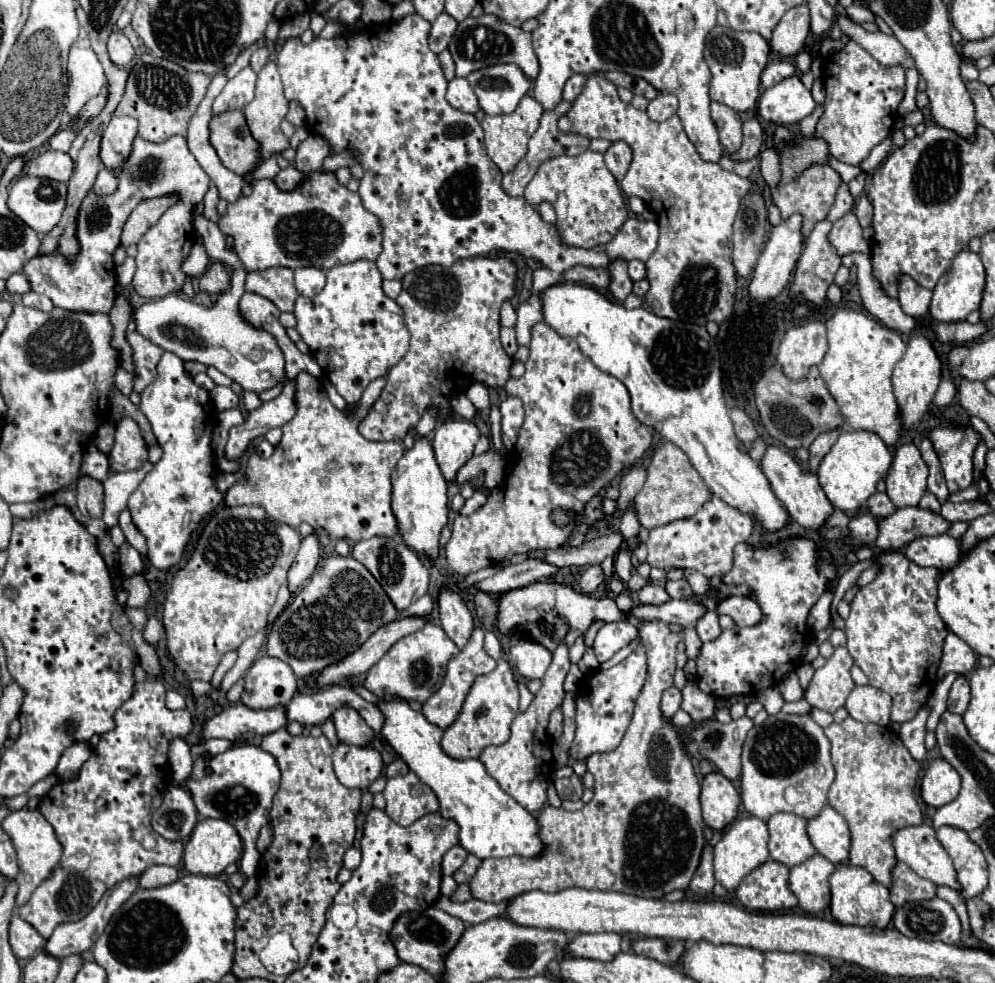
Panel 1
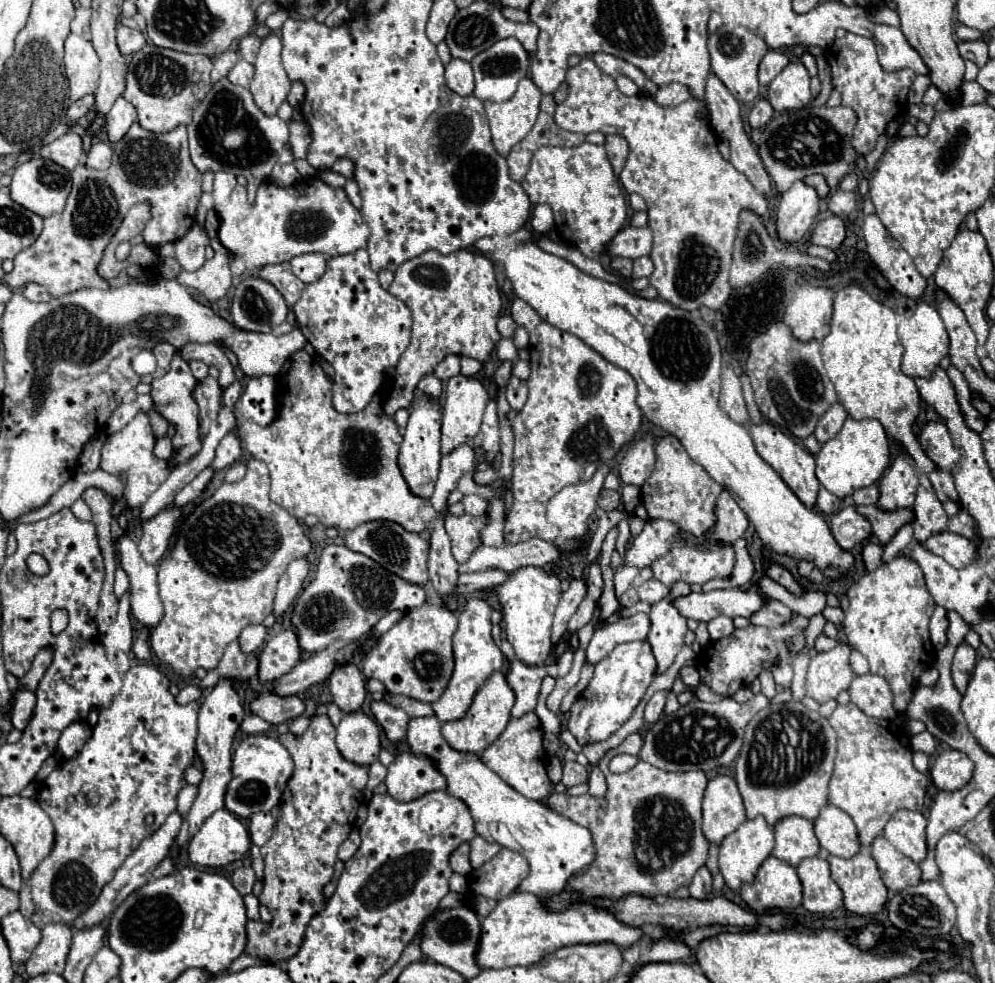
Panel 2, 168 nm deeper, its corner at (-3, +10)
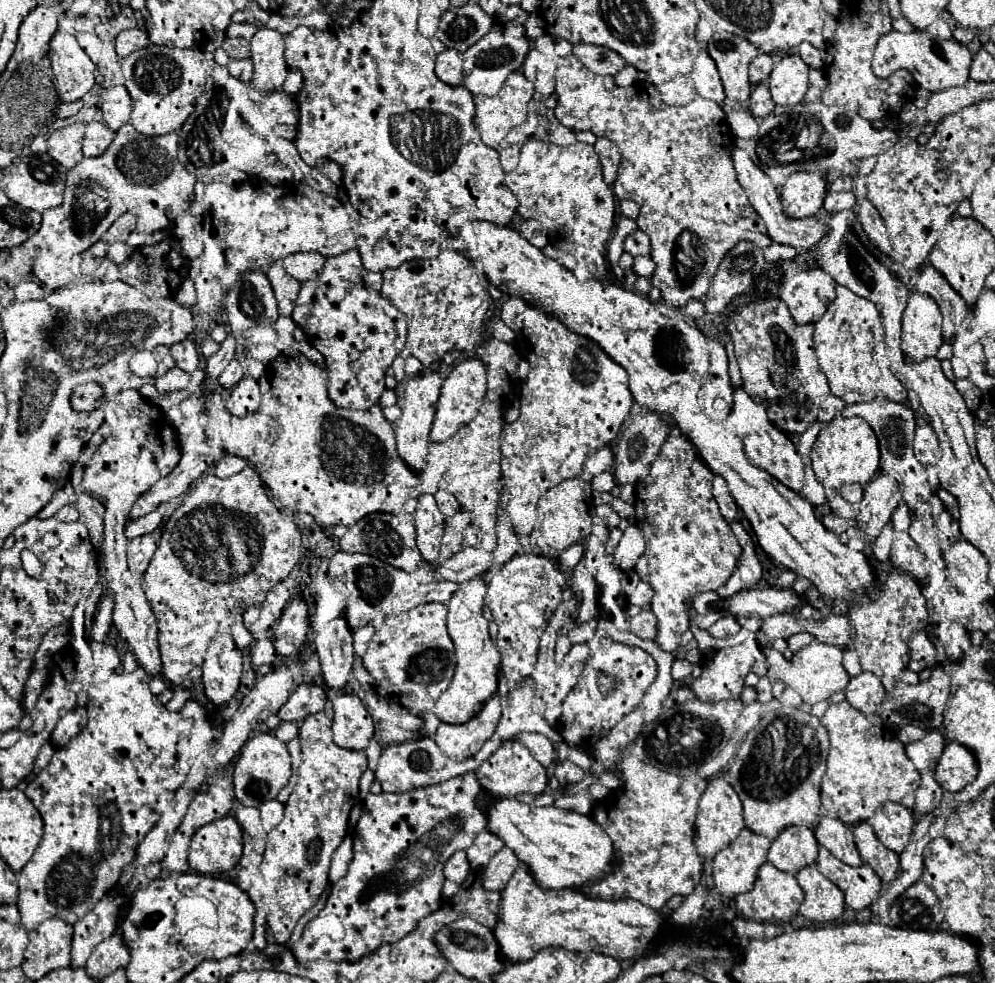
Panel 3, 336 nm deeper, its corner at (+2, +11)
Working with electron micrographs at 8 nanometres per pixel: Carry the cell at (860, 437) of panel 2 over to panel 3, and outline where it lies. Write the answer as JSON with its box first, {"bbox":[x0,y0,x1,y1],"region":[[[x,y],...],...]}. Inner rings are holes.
{"bbox":[809,416,881,492],"region":[[[839,416],[835,420],[827,422],[821,428],[821,434],[819,434],[813,450],[815,452],[809,458],[809,464],[811,464],[817,480],[825,486],[827,492],[839,490],[845,484],[867,484],[881,466],[879,440],[877,440],[873,428],[859,416],[853,416],[853,418]]]}

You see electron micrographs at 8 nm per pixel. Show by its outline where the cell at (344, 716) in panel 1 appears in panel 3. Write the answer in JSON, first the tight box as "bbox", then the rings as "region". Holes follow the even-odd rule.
{"bbox":[313,618,355,692],"region":[[[341,618],[333,620],[323,632],[315,634],[313,648],[321,662],[325,686],[337,692],[345,690],[355,662],[351,630],[345,626],[345,622]]]}

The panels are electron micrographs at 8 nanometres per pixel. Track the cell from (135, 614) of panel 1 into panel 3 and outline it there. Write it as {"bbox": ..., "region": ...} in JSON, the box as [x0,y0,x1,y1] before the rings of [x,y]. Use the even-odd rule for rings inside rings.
{"bbox":[57,504,81,522],"region":[[[67,504],[67,506],[63,506],[63,508],[59,510],[57,518],[63,520],[63,522],[75,522],[75,520],[81,518],[81,514],[79,514],[79,510],[77,510],[73,504]]]}

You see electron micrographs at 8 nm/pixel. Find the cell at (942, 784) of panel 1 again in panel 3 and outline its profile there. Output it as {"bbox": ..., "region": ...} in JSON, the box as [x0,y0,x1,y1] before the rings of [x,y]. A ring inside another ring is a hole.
{"bbox":[935,742,977,792],"region":[[[951,742],[943,748],[939,762],[935,764],[935,780],[945,792],[961,792],[977,774],[975,756],[959,742]]]}

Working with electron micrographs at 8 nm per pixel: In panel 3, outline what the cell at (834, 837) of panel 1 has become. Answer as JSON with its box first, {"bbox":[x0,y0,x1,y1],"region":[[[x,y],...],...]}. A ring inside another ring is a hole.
{"bbox":[813,814,861,866],"region":[[[825,814],[819,818],[813,830],[815,830],[815,838],[819,840],[819,844],[825,846],[831,854],[835,854],[841,862],[849,866],[861,864],[861,856],[857,852],[853,830],[847,824],[843,824],[839,818]]]}

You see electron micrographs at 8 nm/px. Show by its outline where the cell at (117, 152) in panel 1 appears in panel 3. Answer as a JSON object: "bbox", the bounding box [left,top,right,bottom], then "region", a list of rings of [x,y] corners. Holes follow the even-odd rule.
{"bbox":[101,84,131,132],"region":[[[115,84],[101,94],[103,104],[101,104],[101,116],[103,122],[115,132],[119,130],[125,122],[129,122],[131,116],[131,98],[127,96],[127,90],[121,84]]]}

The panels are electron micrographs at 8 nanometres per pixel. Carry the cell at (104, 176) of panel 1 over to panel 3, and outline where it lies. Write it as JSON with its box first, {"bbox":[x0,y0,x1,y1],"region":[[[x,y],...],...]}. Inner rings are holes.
{"bbox":[83,122,113,158],"region":[[[89,122],[85,126],[85,140],[83,140],[83,156],[93,158],[101,156],[113,142],[113,132],[103,122]]]}

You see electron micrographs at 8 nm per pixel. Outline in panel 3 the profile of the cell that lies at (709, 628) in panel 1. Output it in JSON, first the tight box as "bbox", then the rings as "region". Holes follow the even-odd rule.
{"bbox":[709,614,741,638],"region":[[[723,614],[715,624],[711,624],[709,626],[709,634],[711,636],[715,636],[715,638],[721,638],[721,636],[729,636],[729,634],[735,634],[735,632],[739,632],[741,630],[741,626],[739,626],[739,622],[737,620],[733,620],[731,616],[727,616],[727,614]]]}

